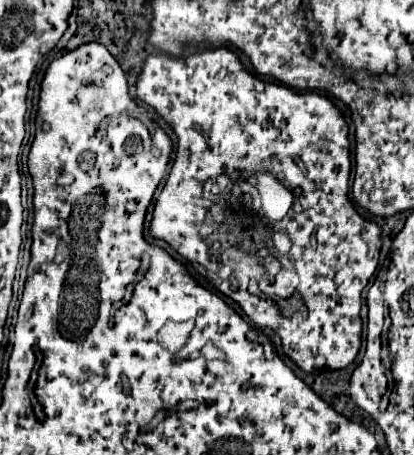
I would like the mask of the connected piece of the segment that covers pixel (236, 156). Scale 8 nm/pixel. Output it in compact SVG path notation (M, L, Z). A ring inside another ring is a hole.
M219 47L213 51L197 51L189 53L187 57L169 57L165 53L147 55L143 69L137 77L137 99L153 107L159 113L159 117L175 131L175 137L179 141L171 173L153 207L151 235L169 243L183 259L187 259L193 267L201 269L201 273L205 273L205 277L213 281L213 287L219 289L223 295L231 297L257 327L269 327L277 331L277 335L281 337L283 353L301 371L337 371L351 365L361 347L361 291L379 265L381 227L361 217L349 199L349 127L341 111L335 105L331 105L333 101L327 101L327 97L321 93L297 93L285 85L261 81L241 65L239 57L235 69L235 53L227 47ZM295 155L301 157L307 169L305 175L293 163L291 157ZM265 159L271 159L275 177L287 189L293 191L295 201L301 205L301 213L297 215L297 223L291 235L293 249L287 255L279 257L281 271L275 277L275 281L259 285L259 289L263 289L261 293L269 301L263 301L263 297L253 297L249 293L251 277L265 277L265 271L255 263L249 251L243 251L245 247L239 247L239 243L233 247L223 247L219 239L207 243L207 237L201 237L205 215L211 205L207 203L207 199L201 197L203 185L219 177L221 173L231 173L241 167L263 169L261 163ZM311 237L315 237L315 247L311 245ZM295 293L303 297L305 309L295 309L295 305L291 305L289 299L295 297Z

